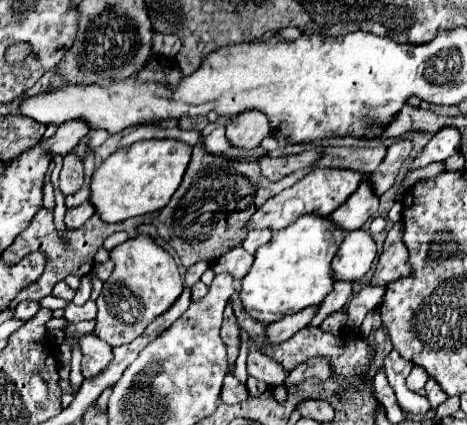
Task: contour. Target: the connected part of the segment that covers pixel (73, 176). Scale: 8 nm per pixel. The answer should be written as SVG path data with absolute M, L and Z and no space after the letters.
M72 149L72 153L68 153L64 157L58 187L60 187L62 195L74 195L76 191L80 191L82 185L84 185L84 163L76 155L76 149Z

